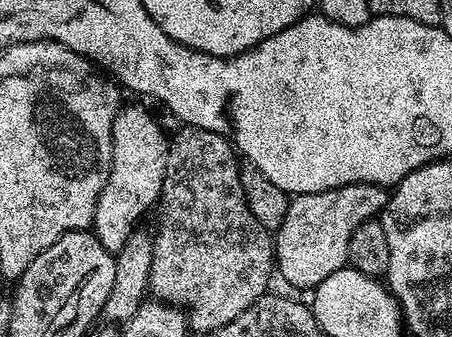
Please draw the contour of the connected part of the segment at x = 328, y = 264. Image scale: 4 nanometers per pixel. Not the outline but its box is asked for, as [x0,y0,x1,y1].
[274,183,390,290]

